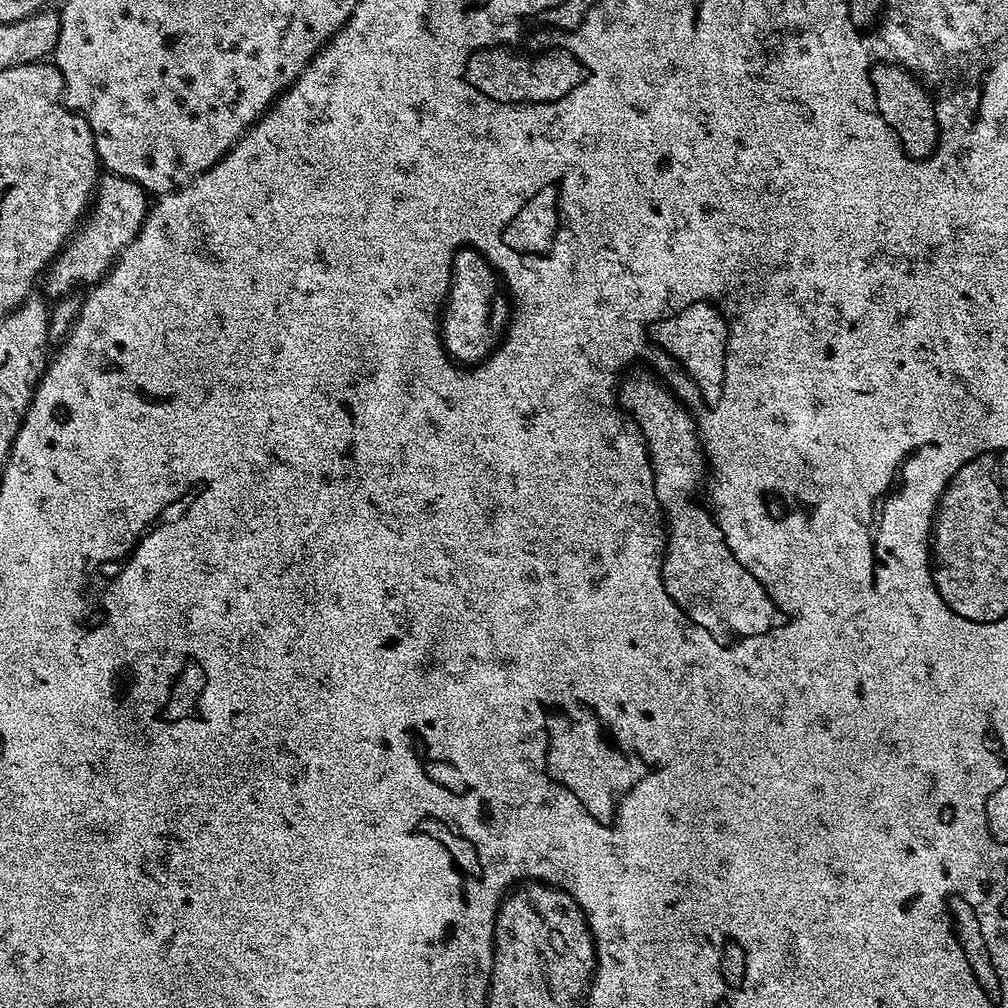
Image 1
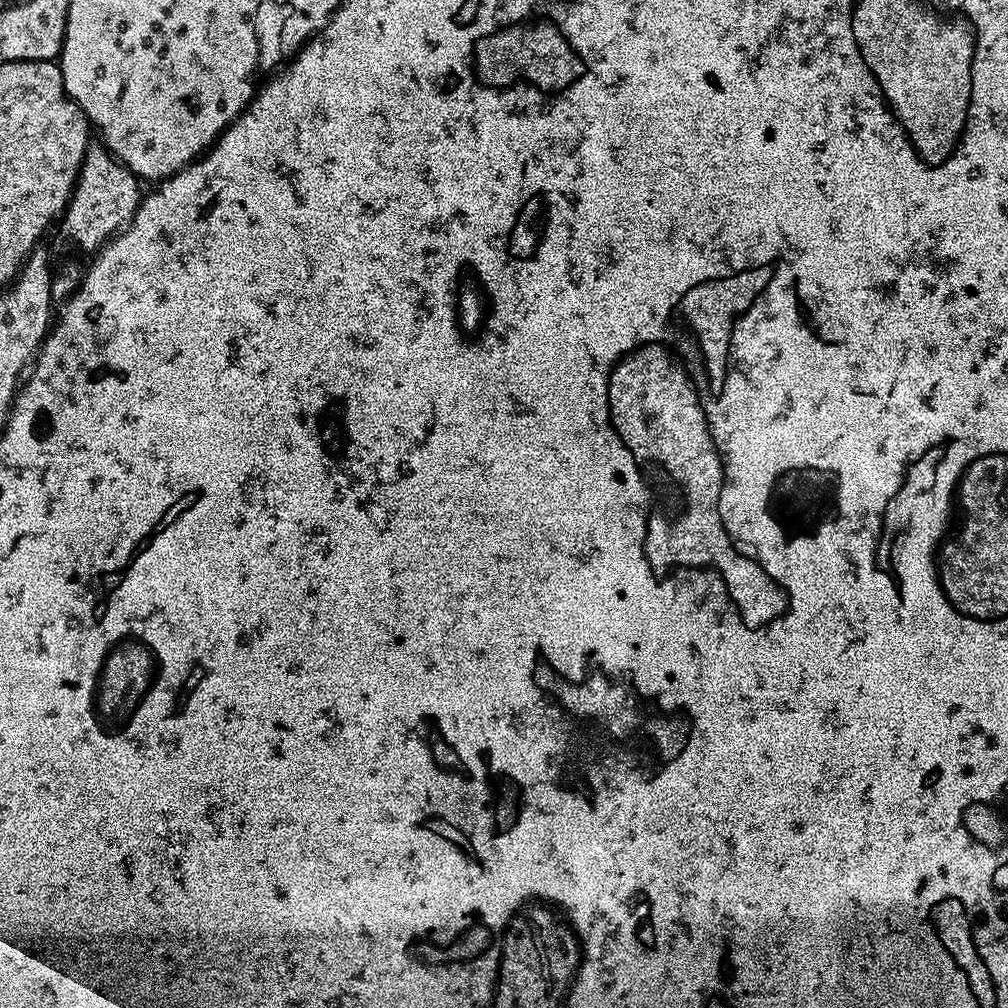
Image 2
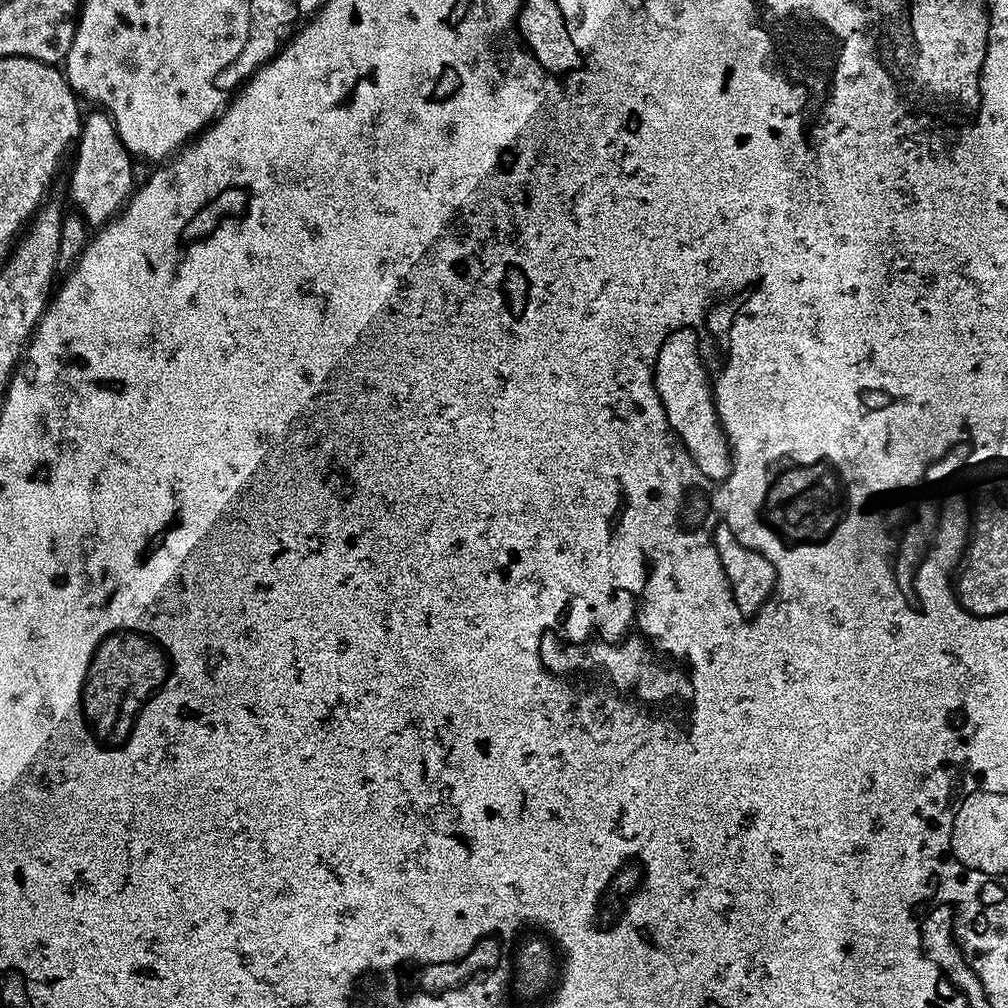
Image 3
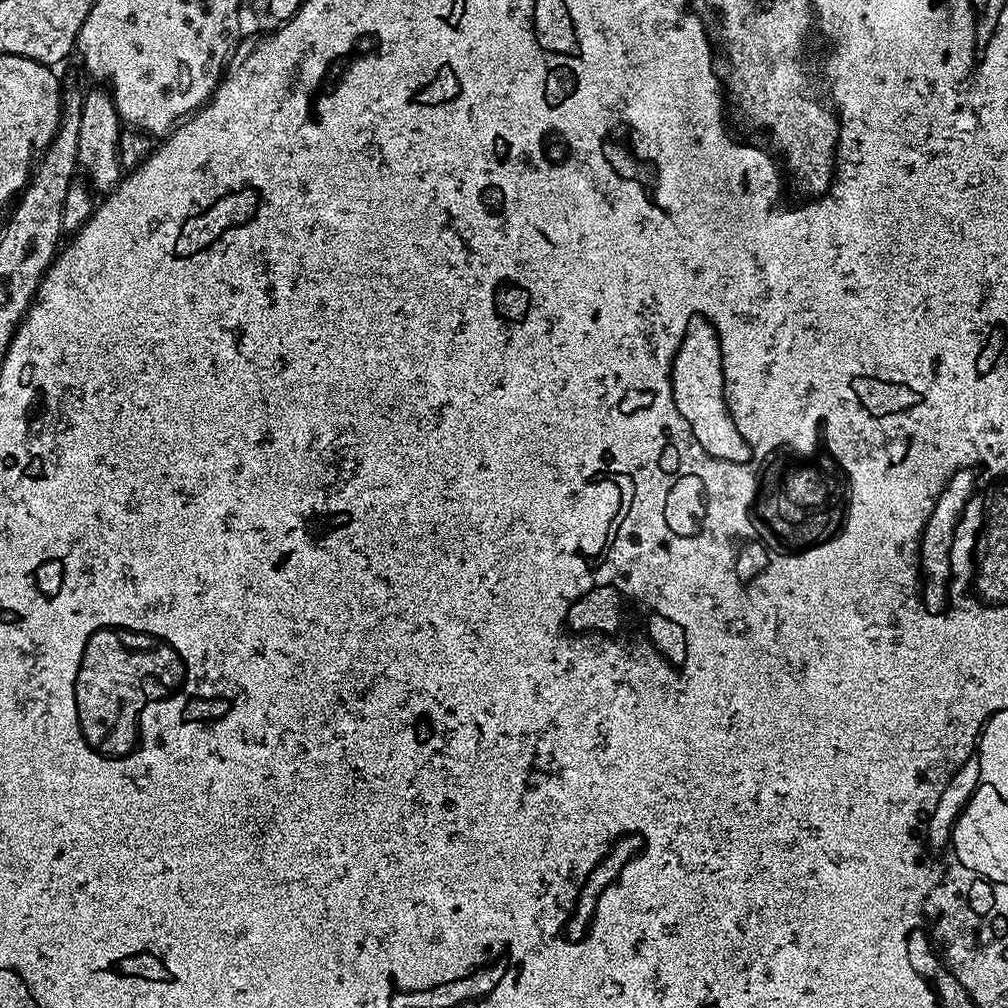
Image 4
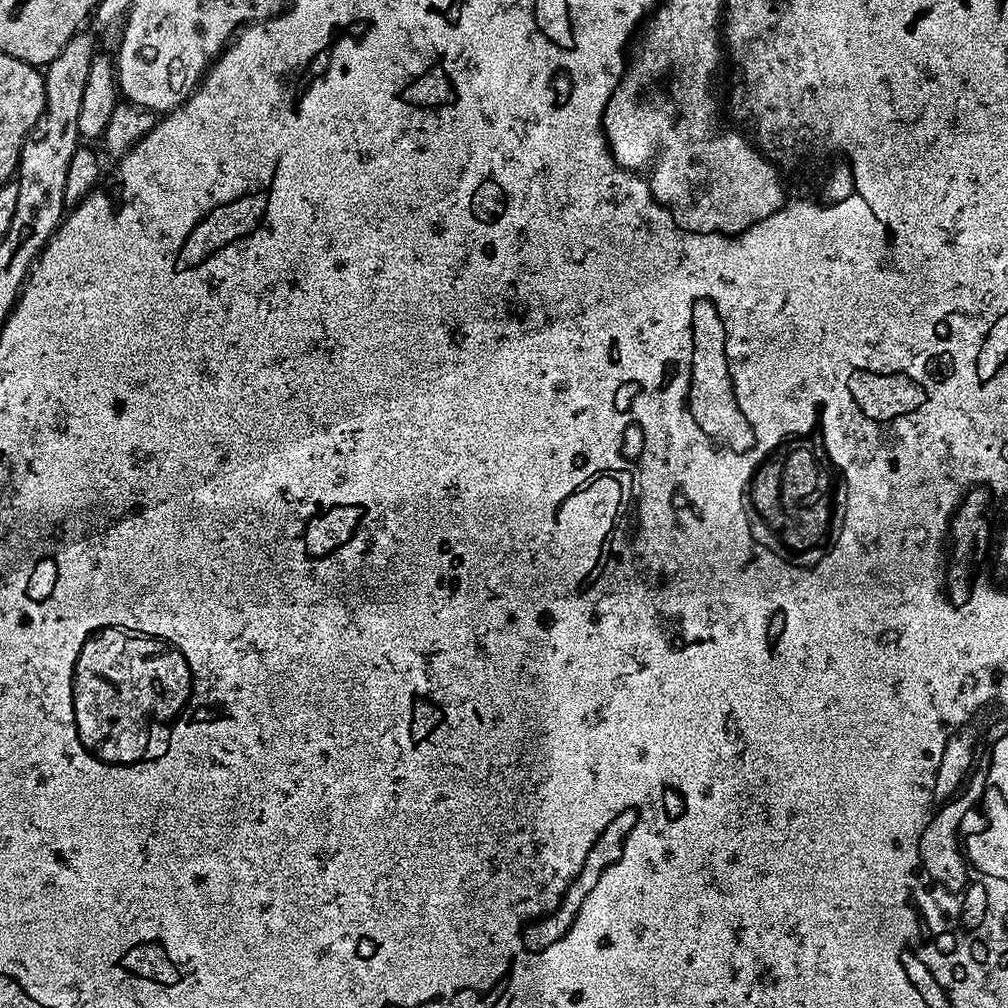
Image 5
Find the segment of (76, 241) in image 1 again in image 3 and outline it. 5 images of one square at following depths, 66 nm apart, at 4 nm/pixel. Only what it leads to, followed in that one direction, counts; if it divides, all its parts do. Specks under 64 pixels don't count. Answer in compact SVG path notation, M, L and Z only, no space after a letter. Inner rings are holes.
M92 110L83 117L80 138L74 145L76 161L72 164L72 177L68 180L68 192L72 195L75 211L80 213L89 229L99 230L120 215L134 191L132 164L134 158L126 150L114 122L103 110Z

